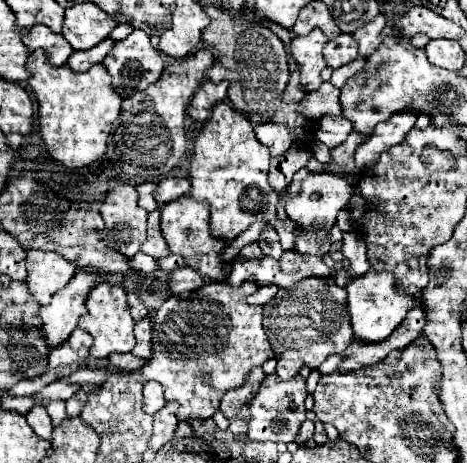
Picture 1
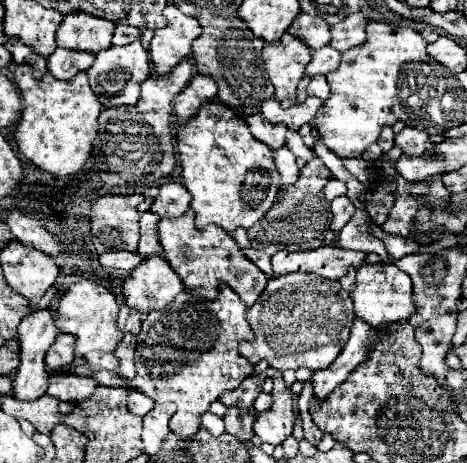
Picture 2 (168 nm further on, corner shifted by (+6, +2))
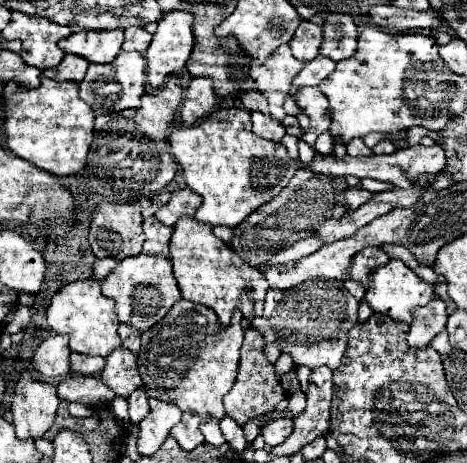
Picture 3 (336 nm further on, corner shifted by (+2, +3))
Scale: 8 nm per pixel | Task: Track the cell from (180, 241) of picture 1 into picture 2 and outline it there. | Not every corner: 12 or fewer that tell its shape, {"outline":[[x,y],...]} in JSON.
{"outline":[[192,210],[158,236],[182,284],[216,300],[228,284],[250,308],[268,278]]}

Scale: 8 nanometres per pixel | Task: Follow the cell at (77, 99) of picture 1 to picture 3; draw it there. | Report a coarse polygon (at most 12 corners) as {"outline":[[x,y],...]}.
{"outline":[[6,83],[14,155],[60,177],[86,167],[94,111],[78,83]]}

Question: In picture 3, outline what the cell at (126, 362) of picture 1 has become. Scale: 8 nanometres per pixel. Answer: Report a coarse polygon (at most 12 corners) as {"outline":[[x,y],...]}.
{"outline":[[72,352],[70,369],[74,373],[98,375],[106,359]]}

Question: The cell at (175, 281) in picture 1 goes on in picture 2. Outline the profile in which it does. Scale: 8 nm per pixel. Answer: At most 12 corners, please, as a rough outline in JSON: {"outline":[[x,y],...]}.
{"outline":[[160,256],[122,282],[122,302],[138,312],[166,308],[184,290]]}

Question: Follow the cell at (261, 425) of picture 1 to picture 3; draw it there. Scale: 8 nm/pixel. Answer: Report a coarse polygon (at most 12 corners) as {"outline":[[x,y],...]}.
{"outline":[[292,419],[262,423],[260,435],[266,445],[276,447],[292,433]]}

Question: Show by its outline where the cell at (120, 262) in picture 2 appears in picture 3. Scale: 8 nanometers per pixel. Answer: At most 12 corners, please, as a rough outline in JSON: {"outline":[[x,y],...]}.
{"outline":[[98,259],[94,277],[104,279],[116,269],[120,261]]}

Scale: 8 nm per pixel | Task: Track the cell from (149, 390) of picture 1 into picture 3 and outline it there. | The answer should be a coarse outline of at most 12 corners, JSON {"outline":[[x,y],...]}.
{"outline":[[140,389],[130,397],[130,421],[140,423],[148,411],[148,397]]}

